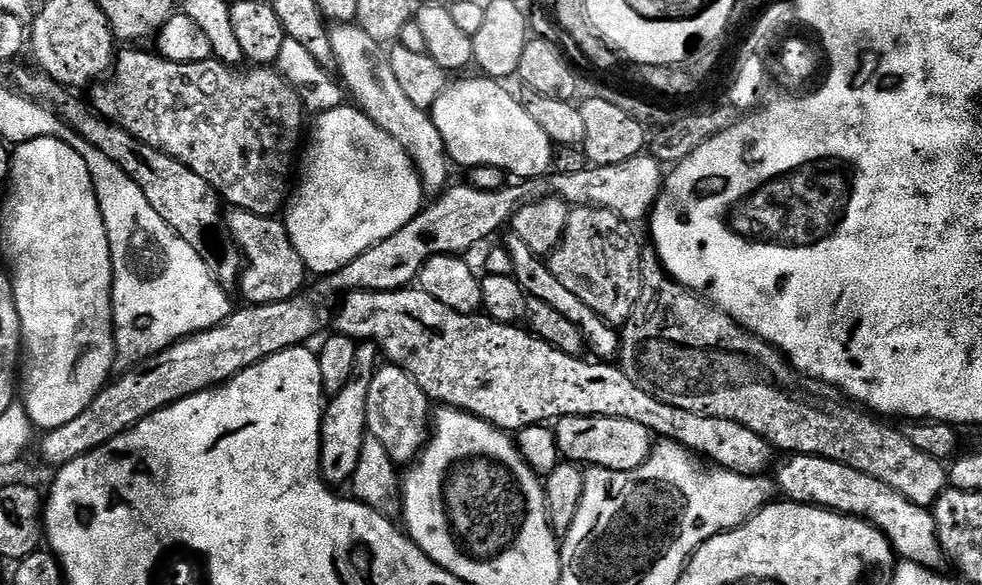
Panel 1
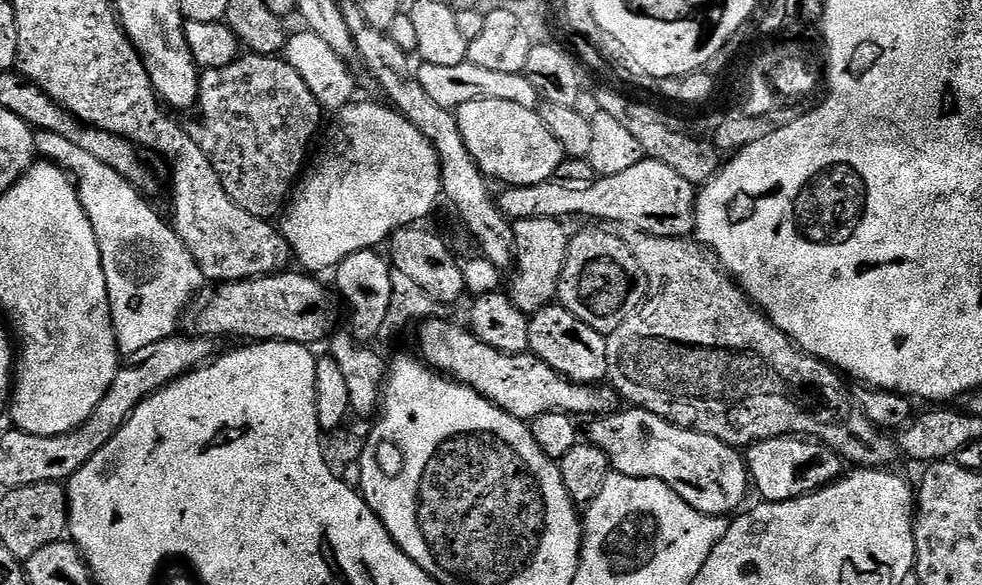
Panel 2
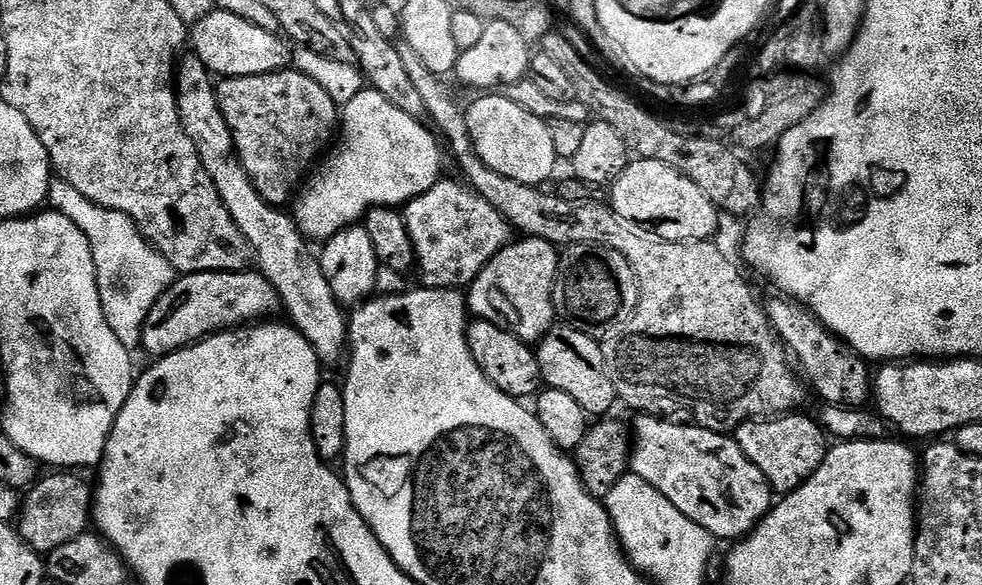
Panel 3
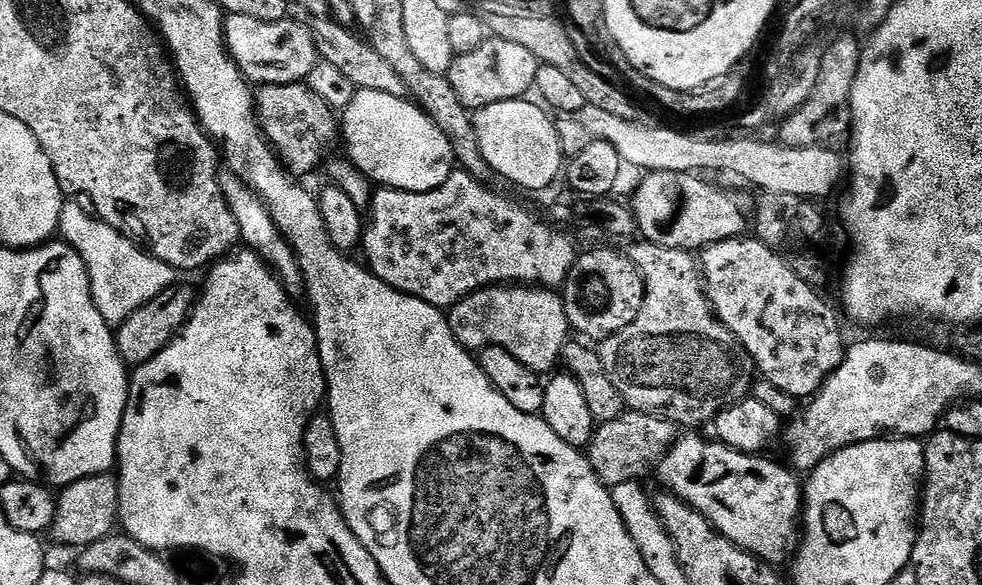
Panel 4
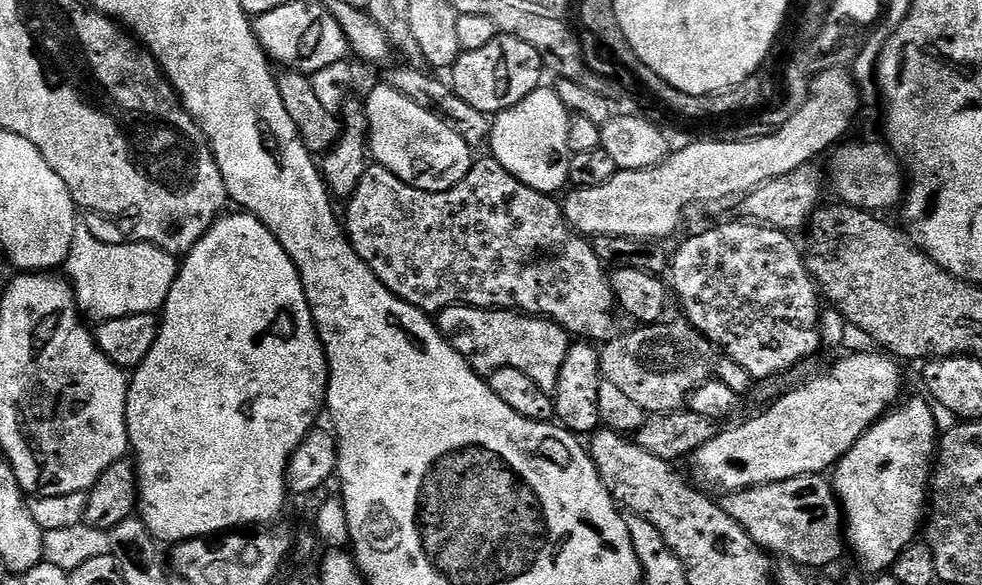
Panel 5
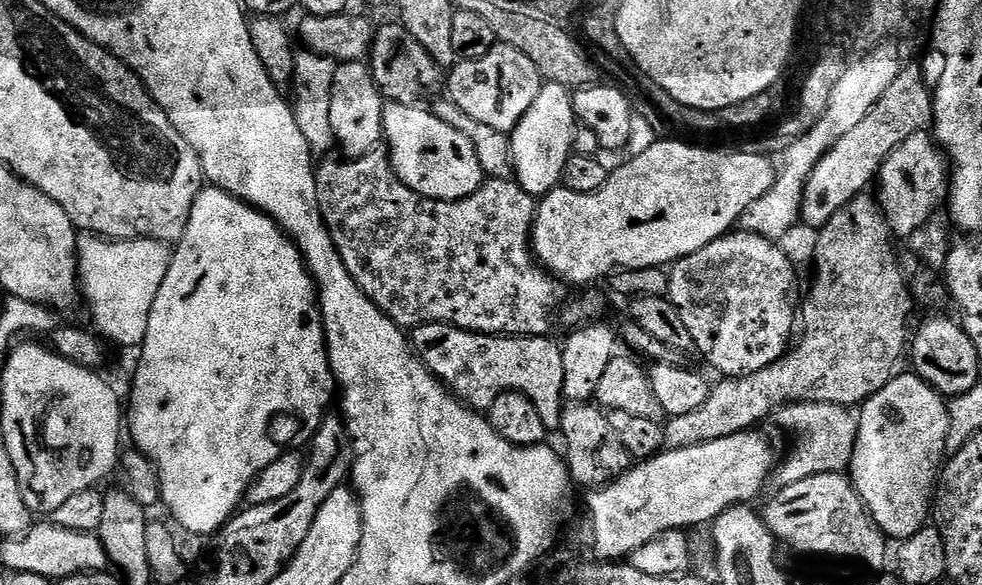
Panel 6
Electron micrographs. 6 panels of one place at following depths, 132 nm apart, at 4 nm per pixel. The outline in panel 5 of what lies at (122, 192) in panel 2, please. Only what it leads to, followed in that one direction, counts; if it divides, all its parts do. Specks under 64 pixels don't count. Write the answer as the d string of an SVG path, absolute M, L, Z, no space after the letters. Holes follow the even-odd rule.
M84 226L77 227L74 234L66 261L66 276L76 293L81 313L85 317L93 316L93 321L159 313L176 281L177 257L153 244L124 243L128 244L107 244Z

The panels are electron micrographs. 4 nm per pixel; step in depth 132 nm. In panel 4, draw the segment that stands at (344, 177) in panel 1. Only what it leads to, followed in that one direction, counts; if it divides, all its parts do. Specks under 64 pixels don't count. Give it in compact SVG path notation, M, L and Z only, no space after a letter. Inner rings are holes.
M382 90L356 91L350 106L342 112L342 144L343 140L353 166L373 185L385 188L429 192L450 178L456 164L452 143L424 109L411 99L382 94Z

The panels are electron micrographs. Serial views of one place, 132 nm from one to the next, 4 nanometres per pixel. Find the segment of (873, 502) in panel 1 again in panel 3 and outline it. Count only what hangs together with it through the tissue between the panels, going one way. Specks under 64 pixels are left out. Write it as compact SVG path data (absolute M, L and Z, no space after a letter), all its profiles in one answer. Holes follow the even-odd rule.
M785 414L772 419L747 420L734 433L736 445L762 470L773 493L787 494L804 483L822 466L830 447L830 437L815 419L804 414Z

